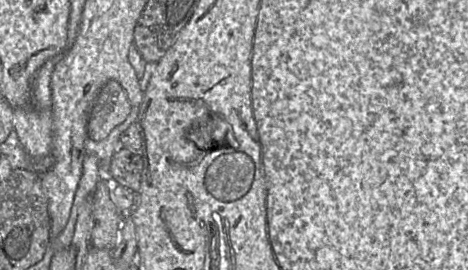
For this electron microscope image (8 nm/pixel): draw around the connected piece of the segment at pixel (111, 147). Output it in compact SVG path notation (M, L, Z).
M131 107L128 117L118 126L116 126L106 139L95 142L87 139L85 142L87 155L95 155L98 159L98 166L101 176L110 177L111 160L120 146L120 137L122 133L133 124L138 116L139 108Z

